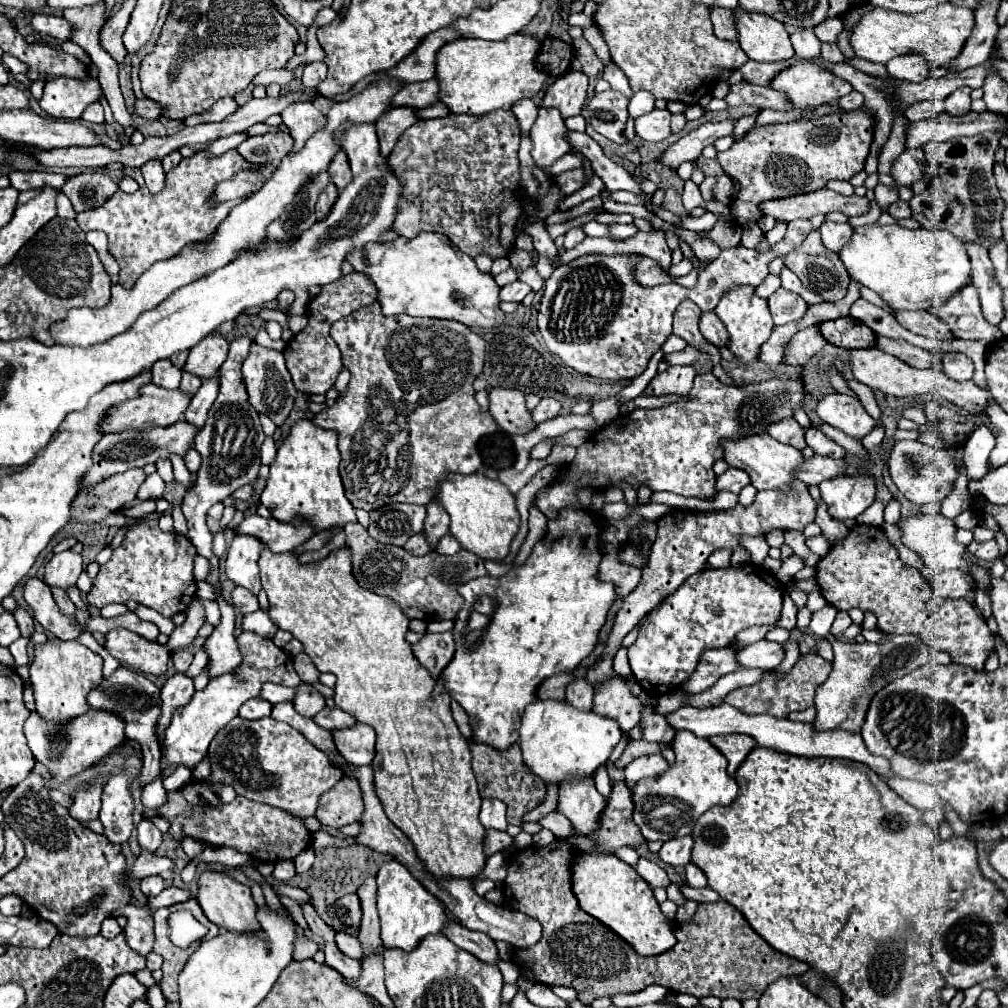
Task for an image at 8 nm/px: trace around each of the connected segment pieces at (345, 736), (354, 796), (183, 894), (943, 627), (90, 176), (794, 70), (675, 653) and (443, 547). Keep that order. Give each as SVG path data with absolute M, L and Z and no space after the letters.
M355 724L353 728L333 730L335 746L341 756L353 766L369 766L375 756L377 734L367 724Z
M345 776L339 784L335 784L329 792L325 792L319 798L319 808L315 816L325 826L341 828L341 826L359 822L363 806L365 802L363 802L361 786L357 778Z
M171 886L171 888L163 890L159 896L149 898L149 908L151 908L151 912L155 912L157 908L173 906L173 904L177 904L177 902L185 902L185 900L189 900L189 898L193 898L191 892L187 892L187 890L183 890L183 888L175 888L175 886Z
M853 526L849 536L845 538L843 544L833 546L827 556L823 556L817 564L817 584L821 588L823 598L839 608L839 610L849 610L849 608L859 608L859 610L873 610L877 616L877 628L887 632L887 634L915 634L925 640L933 650L945 650L953 662L973 666L973 668L983 668L985 658L993 650L993 636L991 630L987 628L987 622L981 618L977 608L967 600L945 600L929 588L929 580L923 578L923 574L907 566L899 560L897 550L887 542L887 536L881 528L873 526Z
M85 172L85 174L73 176L61 188L61 192L71 200L77 214L99 208L117 190L119 186L103 172Z
M799 62L783 70L773 78L771 88L785 92L797 108L835 104L841 96L853 90L849 82L833 76L831 72L811 62Z
M763 566L709 568L689 576L673 596L641 618L639 636L627 648L635 680L643 690L655 694L655 698L677 690L695 672L705 650L731 646L735 636L745 628L775 624L781 616L781 604L783 586Z
M445 534L439 542L437 542L437 548L435 548L439 554L455 554L461 550L461 546L457 544L457 540L453 540L453 536Z

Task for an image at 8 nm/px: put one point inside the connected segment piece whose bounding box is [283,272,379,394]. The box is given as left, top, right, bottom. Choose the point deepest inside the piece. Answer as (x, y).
(313, 359)

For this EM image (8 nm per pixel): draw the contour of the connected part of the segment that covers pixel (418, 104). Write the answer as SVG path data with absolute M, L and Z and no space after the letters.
M431 78L425 82L405 84L401 92L393 98L391 106L409 106L409 108L427 108L439 102L439 80Z

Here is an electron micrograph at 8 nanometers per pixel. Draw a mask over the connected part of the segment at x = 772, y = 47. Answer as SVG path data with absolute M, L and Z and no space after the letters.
M737 10L737 30L739 44L751 60L777 62L795 56L785 26L775 18Z

